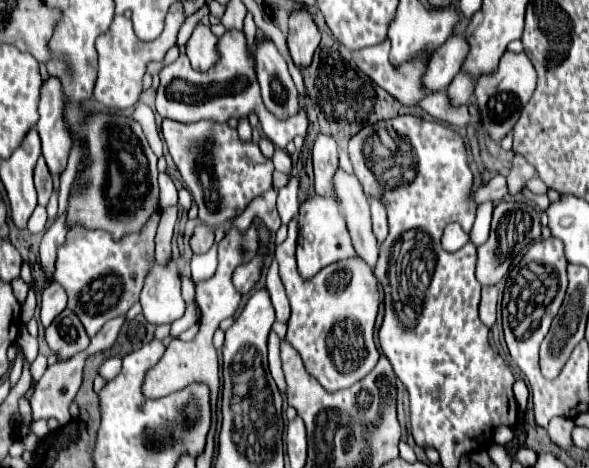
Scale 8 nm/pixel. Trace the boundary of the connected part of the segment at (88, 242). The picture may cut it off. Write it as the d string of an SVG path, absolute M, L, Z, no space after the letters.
M152 214L150 222L138 234L112 240L106 230L86 230L76 226L68 232L66 242L58 246L54 282L68 294L68 308L84 324L88 336L96 334L108 320L126 314L138 300L144 278L154 266L154 236L160 214Z

